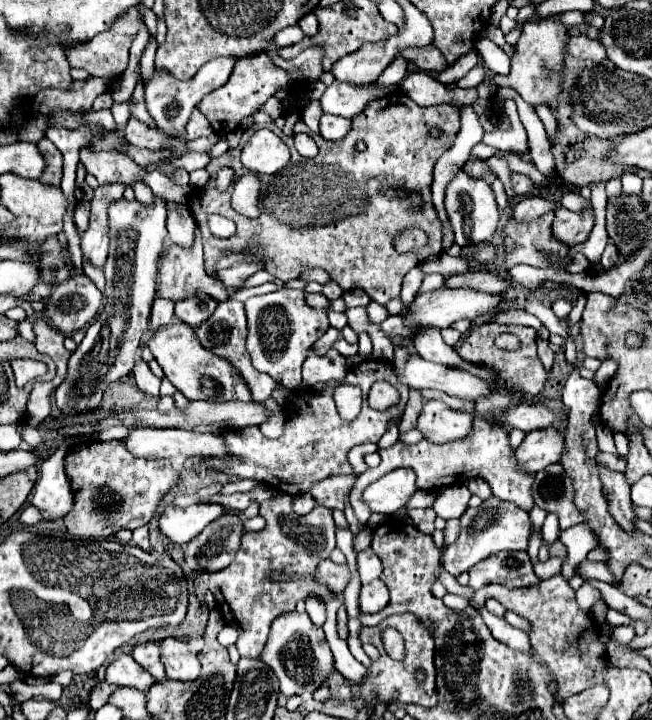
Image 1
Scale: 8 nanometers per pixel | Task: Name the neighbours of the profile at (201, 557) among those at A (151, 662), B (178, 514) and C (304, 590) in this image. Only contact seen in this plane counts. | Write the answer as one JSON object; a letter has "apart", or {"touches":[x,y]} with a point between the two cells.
{"A":"apart","B":{"touches":[204,528]},"C":{"touches":[233,556]}}

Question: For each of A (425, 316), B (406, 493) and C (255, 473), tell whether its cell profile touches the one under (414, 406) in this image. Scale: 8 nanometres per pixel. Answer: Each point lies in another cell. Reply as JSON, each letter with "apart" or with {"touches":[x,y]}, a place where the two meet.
{"A":"apart","B":"apart","C":{"touches":[403,411]}}

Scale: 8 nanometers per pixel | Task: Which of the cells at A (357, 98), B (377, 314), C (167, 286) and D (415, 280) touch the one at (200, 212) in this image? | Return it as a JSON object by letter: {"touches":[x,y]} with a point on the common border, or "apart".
{"A":{"touches":[372,101]},"B":{"touches":[378,302]},"C":{"touches":[203,251]},"D":{"touches":[402,280]}}

